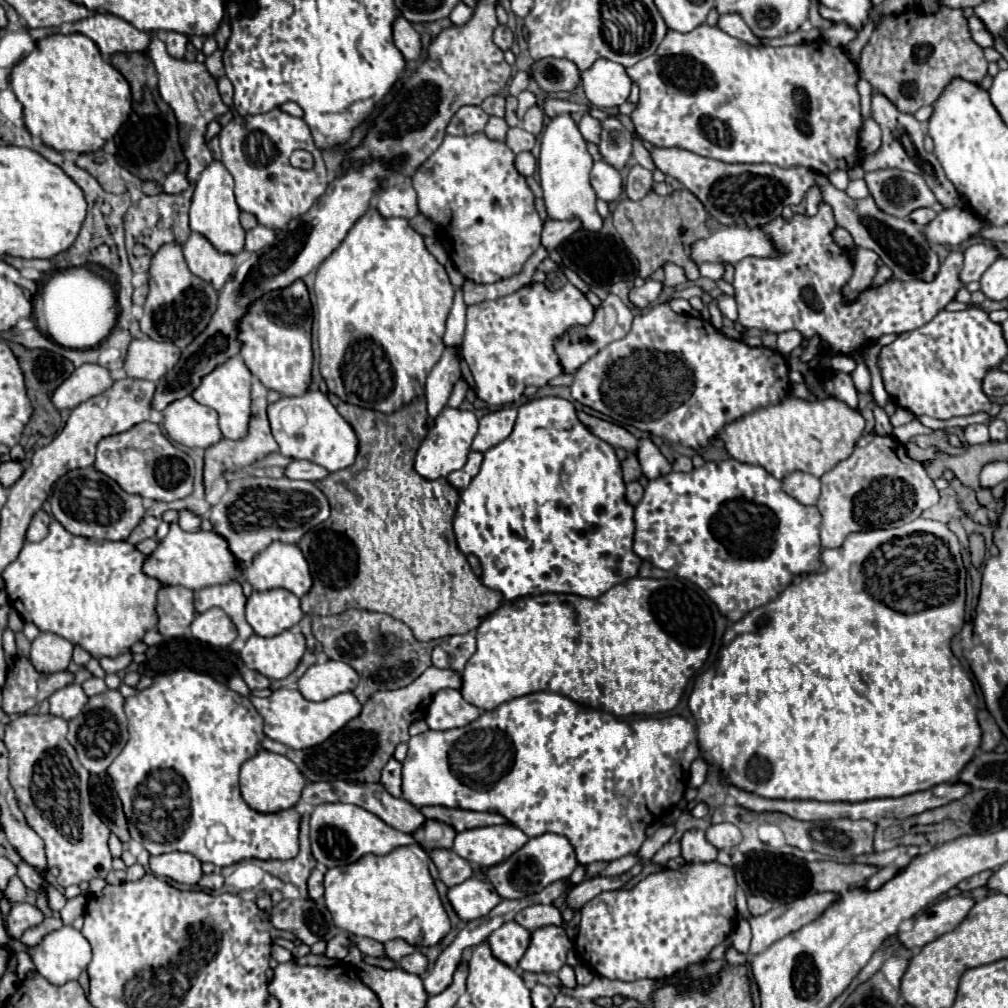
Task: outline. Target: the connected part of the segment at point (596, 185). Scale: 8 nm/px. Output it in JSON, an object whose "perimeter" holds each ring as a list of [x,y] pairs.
{"perimeter":[[[595,162],[591,170],[591,186],[597,198],[613,202],[621,194],[621,174],[607,162]]]}

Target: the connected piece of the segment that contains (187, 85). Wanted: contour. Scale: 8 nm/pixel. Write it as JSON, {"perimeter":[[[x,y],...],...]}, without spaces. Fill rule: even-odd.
{"perimeter":[[[151,32],[151,42],[147,48],[147,54],[151,56],[157,72],[159,72],[159,92],[161,98],[173,108],[177,122],[179,122],[179,136],[181,136],[181,146],[185,152],[185,158],[189,160],[189,170],[187,176],[191,182],[195,182],[199,178],[199,174],[213,162],[213,156],[205,144],[205,130],[207,124],[211,120],[215,120],[217,116],[223,116],[229,106],[223,104],[219,90],[217,90],[217,82],[209,76],[205,64],[201,62],[187,62],[187,60],[177,60],[173,56],[169,56],[163,40]]]}

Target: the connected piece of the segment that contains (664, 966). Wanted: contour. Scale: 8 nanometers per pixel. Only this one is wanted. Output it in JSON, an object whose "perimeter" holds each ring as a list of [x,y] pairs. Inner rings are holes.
{"perimeter":[[[709,862],[709,864],[685,864],[679,870],[663,870],[657,874],[649,874],[647,878],[643,878],[639,884],[635,884],[633,890],[613,890],[613,892],[601,892],[599,896],[595,896],[591,902],[587,902],[581,908],[581,924],[579,924],[579,936],[575,940],[575,950],[581,954],[581,960],[591,966],[599,976],[611,978],[611,980],[625,980],[625,982],[633,982],[633,980],[641,980],[641,978],[663,978],[663,976],[671,976],[677,970],[685,968],[687,964],[693,962],[701,962],[709,956],[709,952],[721,944],[729,932],[735,926],[737,920],[737,910],[735,910],[735,874],[729,866],[723,866],[719,862]]]}

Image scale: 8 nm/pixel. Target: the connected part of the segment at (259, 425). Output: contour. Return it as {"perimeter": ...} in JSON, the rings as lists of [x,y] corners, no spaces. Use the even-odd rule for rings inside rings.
{"perimeter":[[[253,378],[253,402],[251,402],[251,424],[249,424],[249,432],[243,440],[237,442],[237,446],[233,446],[233,440],[219,440],[217,444],[209,446],[205,450],[205,488],[209,490],[213,480],[221,474],[221,472],[227,472],[227,470],[239,470],[239,468],[245,468],[249,464],[253,464],[255,460],[271,454],[271,452],[277,452],[277,442],[273,440],[273,434],[271,434],[271,428],[269,428],[269,420],[267,420],[267,388],[257,380]]]}

